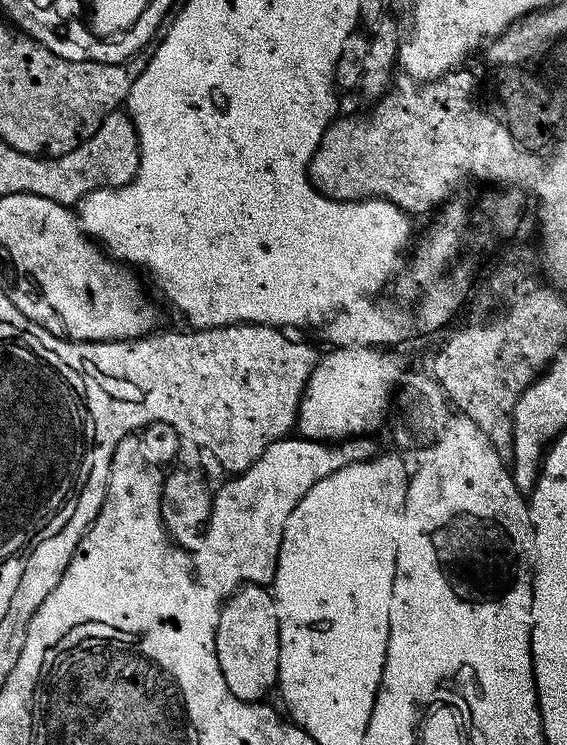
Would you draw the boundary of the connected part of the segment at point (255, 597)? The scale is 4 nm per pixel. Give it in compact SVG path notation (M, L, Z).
M255 582L245 583L224 602L216 627L216 655L220 676L226 678L230 694L249 702L260 702L268 691L277 687L280 627L276 601L267 587Z

